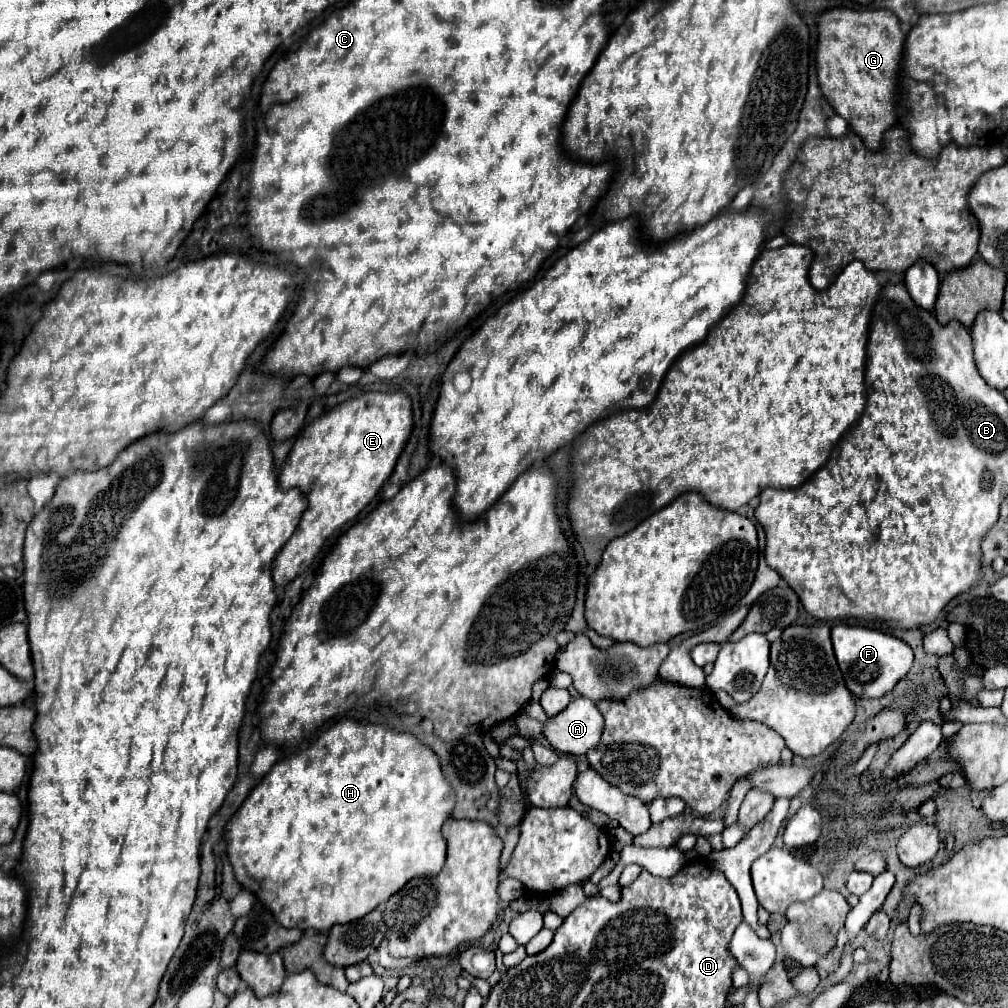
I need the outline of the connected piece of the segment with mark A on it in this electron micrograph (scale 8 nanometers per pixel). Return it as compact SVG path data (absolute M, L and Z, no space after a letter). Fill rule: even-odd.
M575 698L553 718L547 718L543 736L547 742L565 754L585 754L599 744L603 732L603 716L589 698Z

